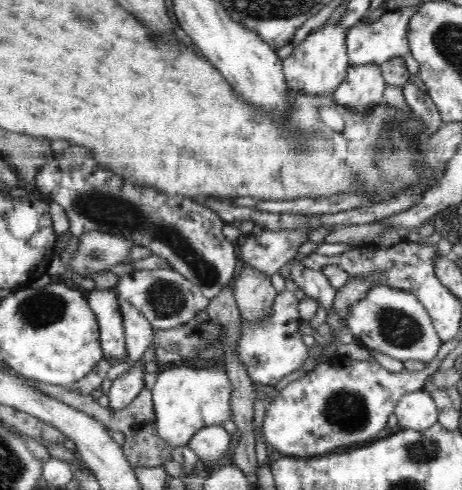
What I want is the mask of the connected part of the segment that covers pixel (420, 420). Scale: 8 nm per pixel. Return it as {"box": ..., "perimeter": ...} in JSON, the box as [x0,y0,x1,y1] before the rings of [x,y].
{"box":[394,389,439,430],"perimeter":[[[423,389],[402,395],[394,413],[401,428],[414,430],[426,430],[438,423],[439,417],[439,410],[432,395]]]}

